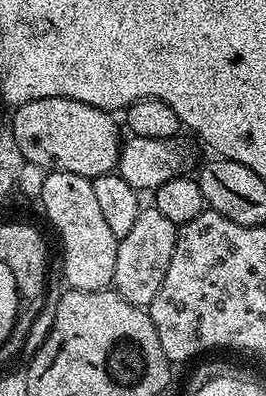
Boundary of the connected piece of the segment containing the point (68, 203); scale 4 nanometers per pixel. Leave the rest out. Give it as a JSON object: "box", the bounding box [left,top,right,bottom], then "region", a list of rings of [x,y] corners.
{"box":[40,171,119,292],"region":[[[47,171],[40,205],[62,239],[62,272],[66,275],[67,285],[76,290],[100,292],[114,283],[119,237],[112,234],[103,217],[96,193],[92,191],[93,185],[93,179],[89,176]]]}

